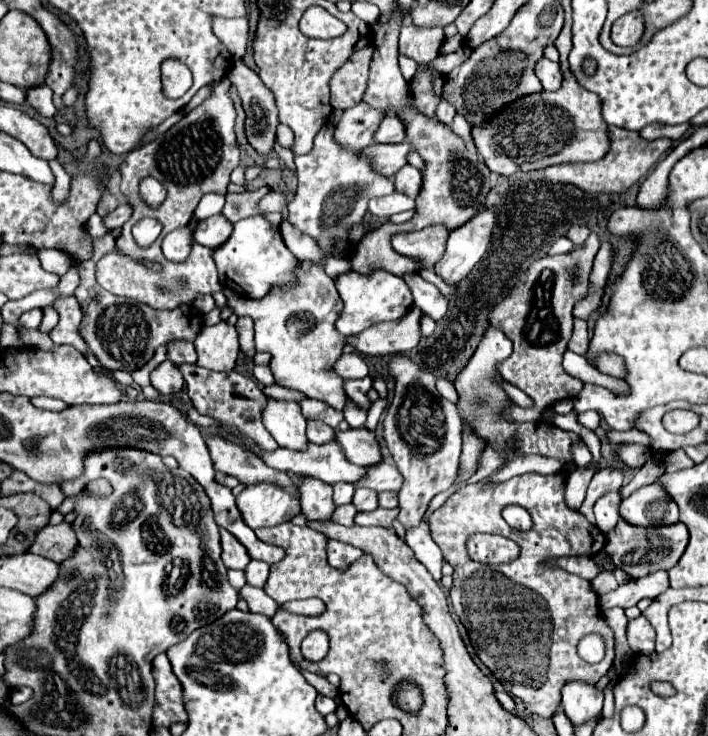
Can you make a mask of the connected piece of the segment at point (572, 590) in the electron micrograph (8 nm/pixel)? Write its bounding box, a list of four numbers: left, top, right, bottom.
[429,471,615,719]

